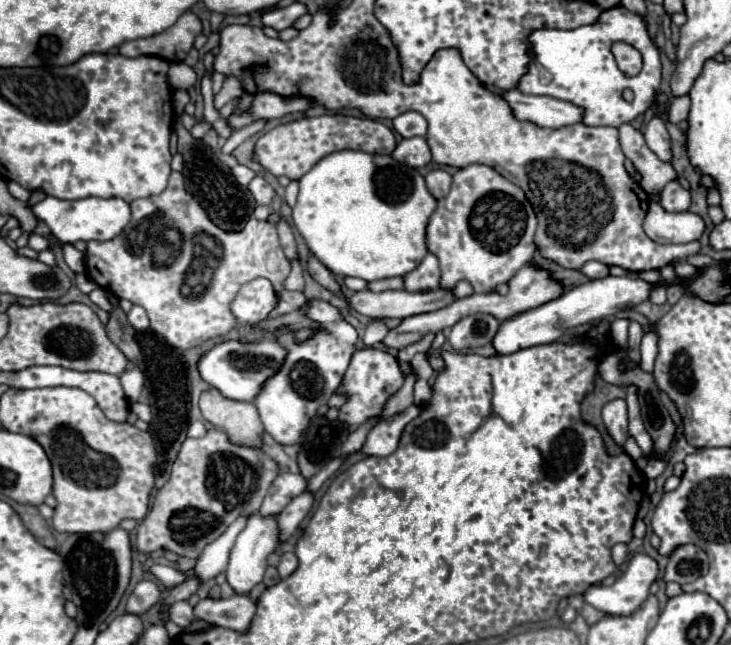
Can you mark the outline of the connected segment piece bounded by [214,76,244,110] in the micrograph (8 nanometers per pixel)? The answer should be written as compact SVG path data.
M226 78L226 82L224 82L224 86L222 86L222 90L218 92L218 96L214 98L214 106L216 106L216 110L220 110L226 102L230 102L230 100L234 100L234 98L238 98L238 96L242 96L244 94L244 90L242 90L242 84L240 84L240 80L238 78Z

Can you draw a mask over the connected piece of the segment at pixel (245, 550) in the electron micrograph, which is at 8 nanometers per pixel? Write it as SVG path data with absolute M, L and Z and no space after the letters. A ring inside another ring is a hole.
M252 514L248 518L246 528L238 534L236 544L234 544L232 552L230 552L230 564L228 564L228 570L226 570L226 578L228 578L228 584L232 586L234 594L246 596L256 584L262 582L264 570L266 570L266 558L276 548L278 548L278 524L276 524L276 518L274 516L264 518L260 514Z

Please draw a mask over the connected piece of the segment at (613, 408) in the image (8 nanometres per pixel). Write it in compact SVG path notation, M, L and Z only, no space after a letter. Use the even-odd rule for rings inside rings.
M612 400L602 410L602 420L612 436L612 440L618 446L624 446L628 440L628 414L626 414L626 402L624 400Z

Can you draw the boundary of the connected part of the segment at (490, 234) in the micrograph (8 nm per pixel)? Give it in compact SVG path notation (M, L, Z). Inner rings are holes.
M484 164L460 168L454 174L450 194L438 200L438 208L428 222L426 244L440 260L440 288L454 288L458 280L468 280L474 292L490 292L494 286L508 282L536 252L536 224L532 204L520 186Z

